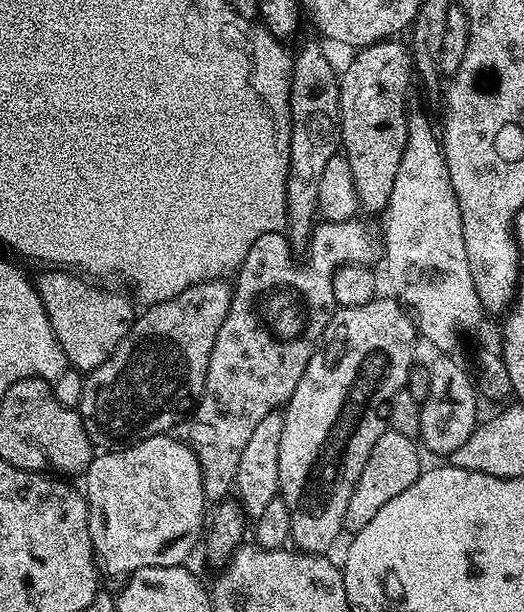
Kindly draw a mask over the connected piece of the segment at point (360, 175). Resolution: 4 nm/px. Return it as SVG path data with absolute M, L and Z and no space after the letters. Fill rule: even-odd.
M389 38L387 40L380 40L377 44L371 44L359 49L353 55L356 57L345 66L344 72L342 68L338 76L340 81L340 143L342 145L342 154L350 162L350 174L354 176L354 190L360 199L359 207L363 211L365 209L368 212L383 213L387 209L390 190L394 190L394 178L398 174L398 162L402 162L402 150L406 148L406 138L408 137L408 114L410 111L410 105L407 104L408 87L414 84L414 65L411 51L405 45L403 48L398 41L399 39Z

